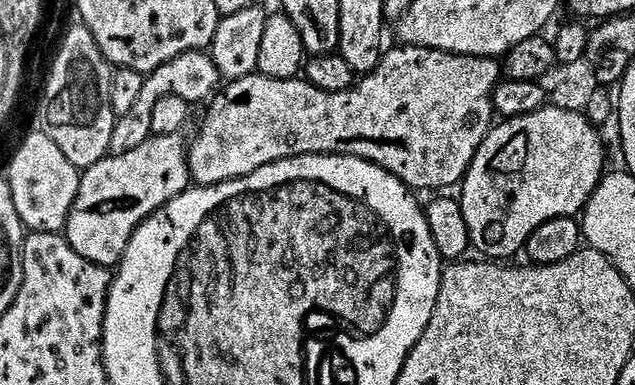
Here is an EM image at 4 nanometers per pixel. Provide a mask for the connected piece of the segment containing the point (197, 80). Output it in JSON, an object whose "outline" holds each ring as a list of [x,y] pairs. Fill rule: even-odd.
{"outline":[[[204,50],[185,51],[179,57],[173,58],[146,76],[143,90],[137,97],[132,112],[119,115],[116,134],[120,139],[127,139],[127,137],[135,137],[134,139],[150,138],[152,131],[149,117],[162,97],[167,95],[179,96],[183,97],[190,105],[197,105],[201,101],[206,100],[208,102],[214,96],[217,83],[219,84],[219,76],[212,56]]]}

